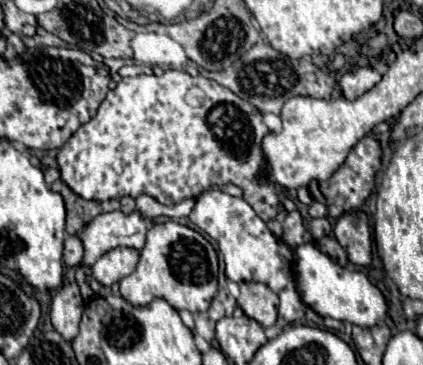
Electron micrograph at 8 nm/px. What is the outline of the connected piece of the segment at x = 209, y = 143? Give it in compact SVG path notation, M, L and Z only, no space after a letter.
M166 70L160 78L154 74L122 78L96 116L60 148L56 160L62 180L86 200L148 194L170 206L198 196L210 184L232 182L244 190L244 200L254 212L268 222L278 216L280 202L274 186L262 186L256 176L264 166L260 140L266 134L262 112L232 90L204 76Z

